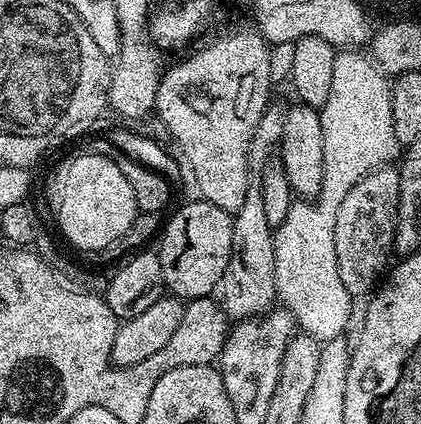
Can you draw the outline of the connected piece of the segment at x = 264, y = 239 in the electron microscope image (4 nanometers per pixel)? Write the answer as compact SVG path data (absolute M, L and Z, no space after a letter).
M270 105L259 117L259 125L253 131L249 142L249 188L243 205L233 215L233 232L231 233L231 261L221 278L220 294L225 294L223 306L230 320L240 321L253 315L264 315L274 306L277 299L275 285L275 245L273 244L274 227L267 225L267 216L263 209L260 174L265 164L270 162L269 151L276 152L281 146L285 128L286 108Z

